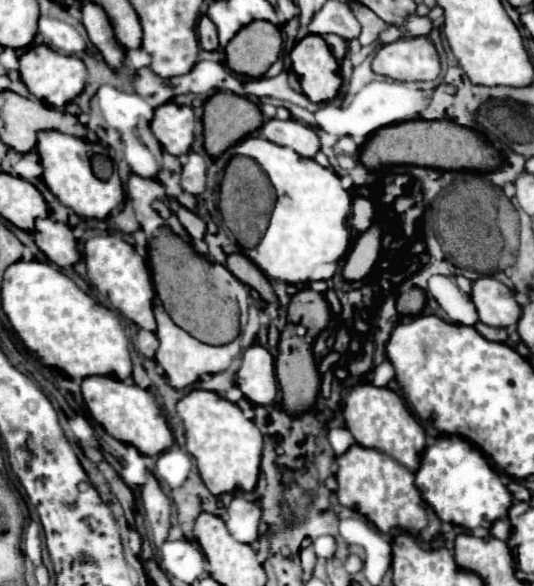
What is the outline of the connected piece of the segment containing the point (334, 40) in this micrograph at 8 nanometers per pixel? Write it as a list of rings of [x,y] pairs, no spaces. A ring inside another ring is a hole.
[[[326,34],[326,36],[322,36],[322,38],[328,42],[334,58],[336,58],[338,62],[342,62],[342,58],[344,58],[344,54],[346,54],[346,40],[342,40],[342,38],[334,36],[334,34]]]

